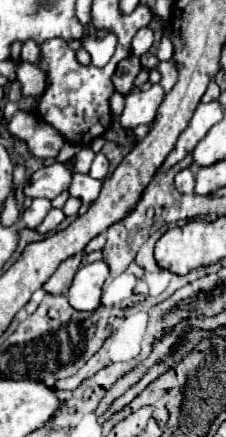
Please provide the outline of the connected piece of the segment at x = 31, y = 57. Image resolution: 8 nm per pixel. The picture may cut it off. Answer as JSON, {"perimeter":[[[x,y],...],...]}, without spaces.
{"perimeter":[[[27,41],[27,43],[23,45],[21,59],[23,59],[23,61],[27,61],[27,63],[39,63],[39,61],[41,61],[41,49],[39,49],[39,45],[35,45],[35,43]]]}

